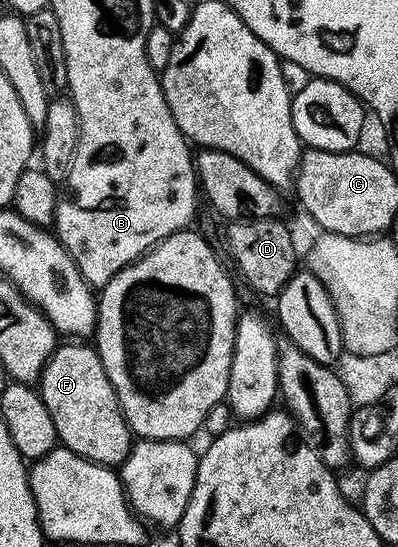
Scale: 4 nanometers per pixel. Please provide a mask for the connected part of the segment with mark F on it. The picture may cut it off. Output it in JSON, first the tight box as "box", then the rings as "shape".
{"box":[40,342,132,466],"shape":[[[78,342],[75,348],[55,347],[40,381],[40,395],[56,426],[61,447],[93,460],[95,464],[120,466],[132,447],[130,425],[126,423],[118,396],[98,357],[97,347]]]}

